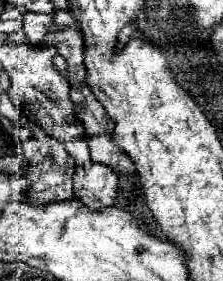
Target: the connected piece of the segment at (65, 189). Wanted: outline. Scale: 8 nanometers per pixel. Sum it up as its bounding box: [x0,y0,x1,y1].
[17,118,75,204]

